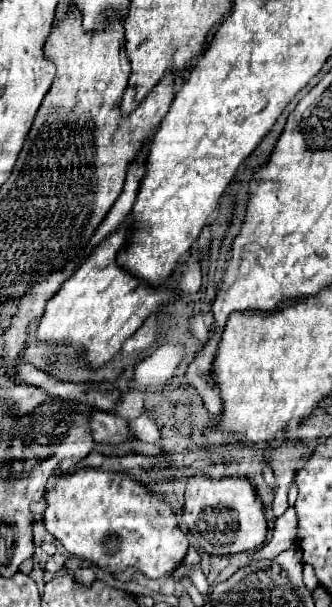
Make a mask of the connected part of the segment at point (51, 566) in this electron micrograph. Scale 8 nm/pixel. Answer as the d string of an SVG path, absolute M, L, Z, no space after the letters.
M55 553L51 557L49 557L48 561L46 562L45 569L48 572L57 574L63 571L64 564L65 555L61 555L61 553Z

